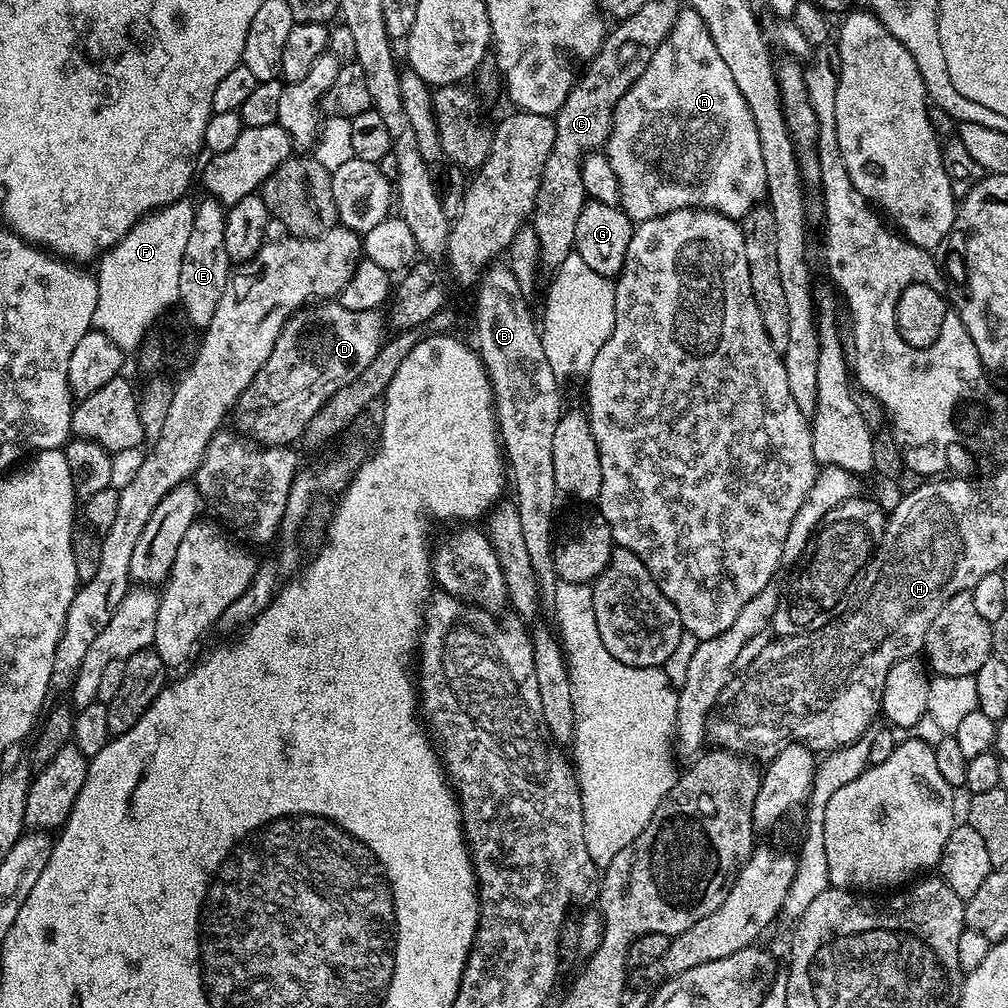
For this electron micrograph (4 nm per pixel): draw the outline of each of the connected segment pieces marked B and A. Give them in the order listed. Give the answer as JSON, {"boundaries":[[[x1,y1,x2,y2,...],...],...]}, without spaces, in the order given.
{"boundaries":[[[494,264,481,277,480,282,476,286,476,345,477,353,484,364,484,368,488,372,488,377,491,378,493,403,496,406,497,427,500,429,501,445,505,452,506,464,510,473,510,480,514,482,514,503,516,509,519,511,519,518,521,519,522,534,525,536,526,550,529,551,529,557,531,556,549,556,553,552,554,547,554,512,556,510,556,498,559,499,560,493,557,488,556,478,554,476,554,459,553,459,553,437,556,428,559,424,560,417,564,414,564,408,562,408,562,396,558,390,560,388,560,382,554,376,552,367,546,358,544,353,544,346,542,342,541,331,539,325,534,322,534,318,530,312,530,302,522,296,520,287,514,278,514,274,510,271,507,265]],[[691,6,681,7,678,18,674,22,670,34,662,42,662,46,658,46,658,50,650,58,650,62,642,70,642,74,617,102,612,115,612,129,608,135,606,153,620,187,619,207,633,222,669,216,672,212,681,212,683,208,703,208,721,212,731,220,739,221,750,209,757,207,767,197,766,166,762,162,762,146,758,138,758,130,754,126,754,118,746,106,746,98,742,98,742,90,738,90,738,85,734,83,734,77,730,75,726,62,722,62,722,54,718,54,702,18]]]}

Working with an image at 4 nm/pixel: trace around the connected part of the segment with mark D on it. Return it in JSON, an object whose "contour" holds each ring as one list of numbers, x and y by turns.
{"contour":[[317,302,311,306,305,306,292,316,289,316,282,334,278,334,278,342,274,342,274,350,270,350,270,358,266,358,266,366,262,366,262,370,258,370,254,382,250,382,247,390,240,395,240,403,238,405,238,413,240,412,239,431,251,437,256,444,270,448,291,445,294,442,291,440,299,441,304,435,306,426,322,410,322,406,326,406,326,402,330,402,330,398,334,398,334,394,338,394,338,390,342,390,344,386,350,386,350,382,354,382,354,378,358,378,362,374,362,370,366,370,366,366,370,366,370,362,374,362,374,358,380,353,380,347,383,346,386,339,386,333,384,333,386,316,385,313,384,316,382,313,383,311,375,308,355,312,354,310,346,310,338,302]]}

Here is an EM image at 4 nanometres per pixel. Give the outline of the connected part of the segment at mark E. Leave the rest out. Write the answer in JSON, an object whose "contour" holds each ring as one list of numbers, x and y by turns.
{"contour":[[212,197,203,199,195,205,194,229,186,242,179,278,180,306,183,306,187,318,200,330,205,329,212,320,232,273,232,263,226,253,225,207]]}

